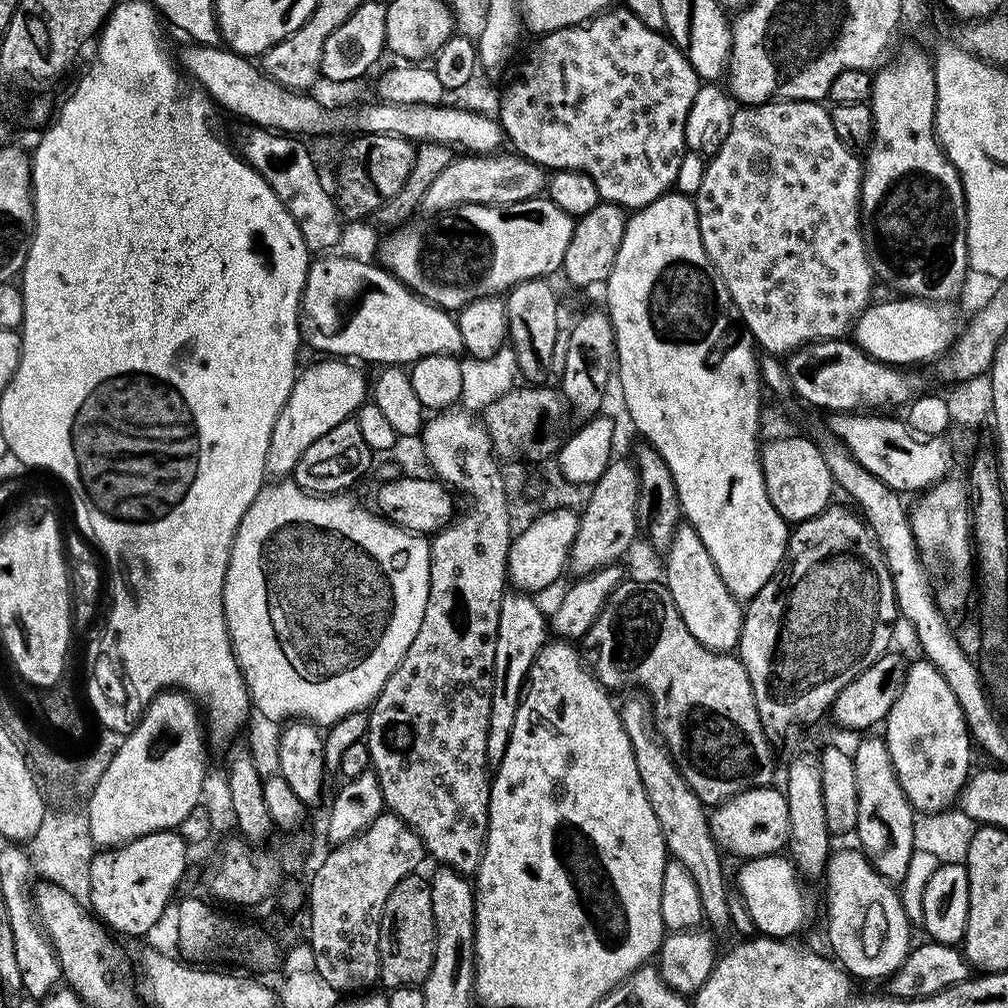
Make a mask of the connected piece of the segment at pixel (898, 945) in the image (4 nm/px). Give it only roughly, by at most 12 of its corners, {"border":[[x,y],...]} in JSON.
{"border":[[863,851],[828,858],[828,944],[884,982],[914,928]]}

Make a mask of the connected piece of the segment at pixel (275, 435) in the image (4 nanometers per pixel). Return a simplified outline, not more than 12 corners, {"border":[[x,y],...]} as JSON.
{"border":[[324,358],[301,371],[266,454],[272,478],[366,400],[351,363]]}

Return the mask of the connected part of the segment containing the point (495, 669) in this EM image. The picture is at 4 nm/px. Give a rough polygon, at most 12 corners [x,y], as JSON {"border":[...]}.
{"border":[[505,595],[492,667],[489,765],[506,754],[528,672],[550,636],[546,612]]}

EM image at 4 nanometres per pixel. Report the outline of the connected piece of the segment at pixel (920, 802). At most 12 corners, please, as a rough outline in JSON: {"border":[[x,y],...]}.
{"border":[[908,664],[882,725],[920,814],[951,809],[974,741],[939,668]]}

